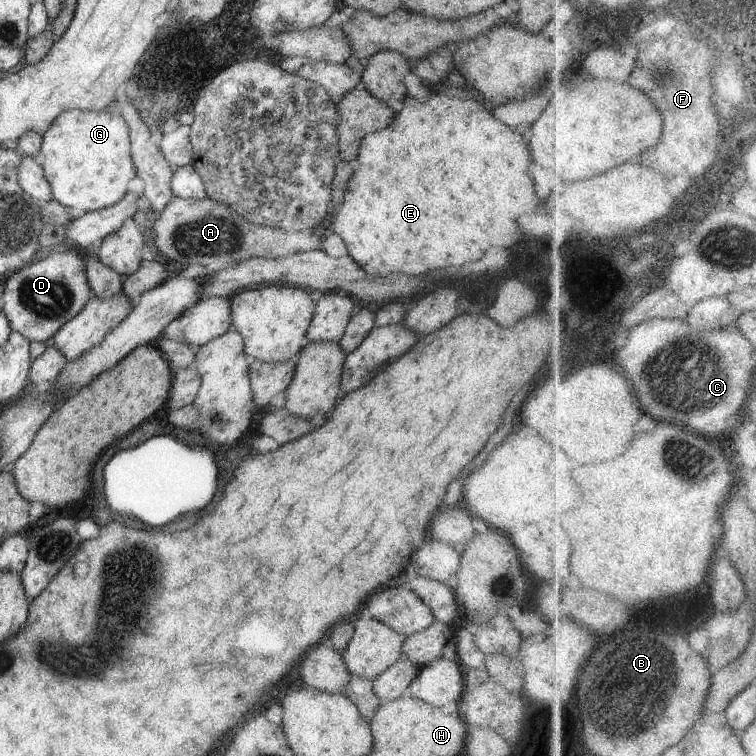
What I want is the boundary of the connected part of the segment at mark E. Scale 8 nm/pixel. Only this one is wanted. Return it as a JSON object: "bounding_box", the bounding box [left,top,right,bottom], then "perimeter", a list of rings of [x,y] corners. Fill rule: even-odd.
{"bounding_box":[329,89,538,278],"perimeter":[[[442,89],[433,90],[427,101],[420,103],[414,98],[405,97],[404,108],[396,112],[393,122],[378,133],[369,133],[361,141],[359,156],[355,161],[354,172],[347,181],[347,188],[340,208],[334,210],[329,228],[344,240],[350,258],[358,264],[367,275],[380,276],[382,278],[390,274],[402,274],[407,276],[420,276],[420,274],[436,272],[440,268],[462,266],[464,263],[473,263],[480,260],[489,248],[508,248],[520,242],[520,233],[516,226],[516,216],[524,212],[534,212],[538,206],[538,198],[534,194],[534,184],[526,172],[530,162],[528,152],[528,132],[514,130],[510,132],[508,126],[496,120],[491,114],[490,106],[475,102],[470,95],[456,95],[456,91]]]}

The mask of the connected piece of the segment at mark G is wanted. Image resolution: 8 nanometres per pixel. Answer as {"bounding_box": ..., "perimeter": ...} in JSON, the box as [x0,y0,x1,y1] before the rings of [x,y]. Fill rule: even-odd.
{"bounding_box":[39,108,136,213],"perimeter":[[[114,108],[99,112],[69,109],[60,114],[42,136],[39,163],[50,184],[52,197],[59,204],[85,213],[93,212],[117,204],[128,193],[128,183],[136,176],[130,154],[133,141],[125,119]]]}

